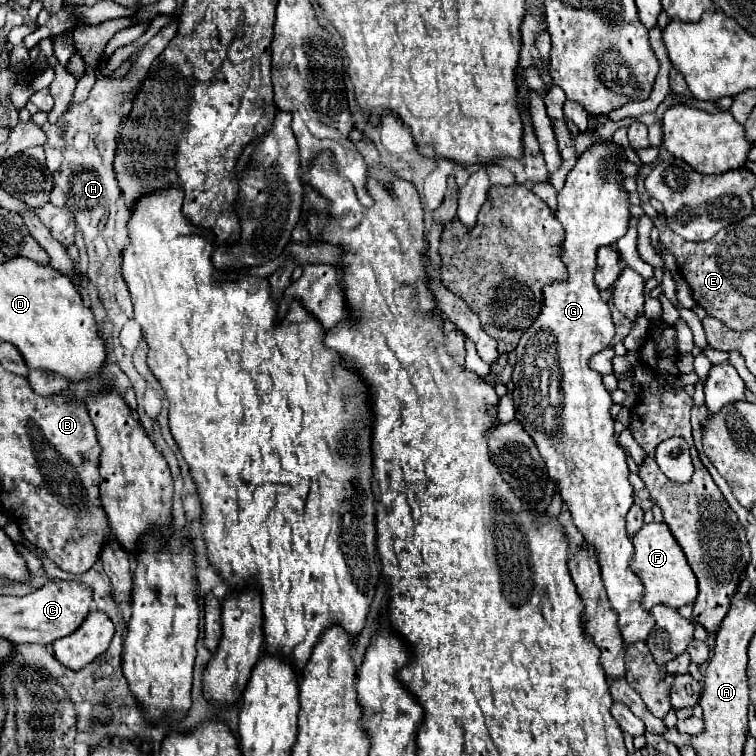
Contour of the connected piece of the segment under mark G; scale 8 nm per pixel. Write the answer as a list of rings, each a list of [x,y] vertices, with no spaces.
[[[601,141],[585,149],[577,165],[569,171],[565,187],[557,195],[557,219],[565,229],[563,241],[563,263],[567,265],[569,279],[565,283],[551,283],[543,289],[545,303],[539,319],[529,327],[529,331],[521,337],[517,345],[517,365],[513,369],[513,403],[515,403],[515,419],[529,431],[535,441],[539,455],[543,457],[549,477],[557,485],[557,493],[563,503],[569,507],[569,513],[583,533],[587,547],[597,555],[601,567],[601,579],[605,583],[611,607],[619,615],[619,629],[623,633],[625,643],[645,641],[649,631],[653,629],[653,615],[641,607],[641,595],[645,595],[645,587],[641,587],[641,579],[637,579],[631,569],[633,561],[633,543],[625,533],[625,517],[633,505],[633,489],[629,483],[629,469],[625,461],[625,451],[615,441],[613,417],[609,413],[613,399],[605,389],[601,375],[589,367],[589,357],[603,351],[611,345],[615,337],[615,327],[611,321],[609,305],[601,297],[593,275],[595,275],[595,251],[603,245],[615,243],[619,237],[627,233],[627,225],[631,219],[629,213],[629,193],[623,187],[625,175],[621,165],[625,163],[623,149],[613,141]]]

